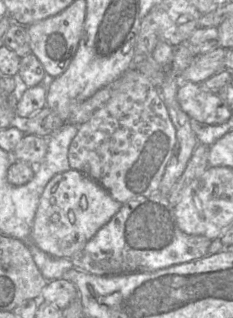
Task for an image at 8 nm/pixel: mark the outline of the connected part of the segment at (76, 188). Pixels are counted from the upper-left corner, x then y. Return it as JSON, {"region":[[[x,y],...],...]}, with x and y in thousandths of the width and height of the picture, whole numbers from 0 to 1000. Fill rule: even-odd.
{"region":[[[300,528],[227,553],[193,585],[142,695],[133,758],[219,805],[300,811],[343,789],[429,717],[468,698],[519,645],[421,572]]]}

